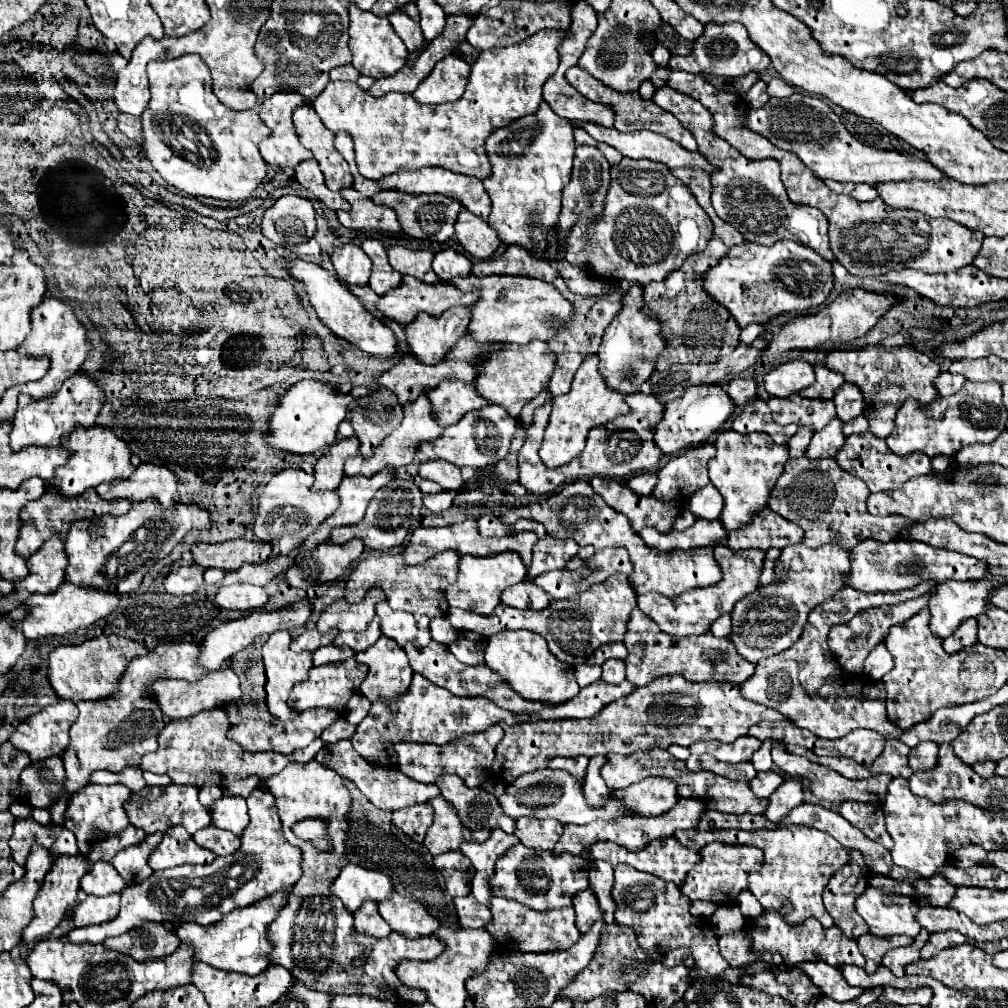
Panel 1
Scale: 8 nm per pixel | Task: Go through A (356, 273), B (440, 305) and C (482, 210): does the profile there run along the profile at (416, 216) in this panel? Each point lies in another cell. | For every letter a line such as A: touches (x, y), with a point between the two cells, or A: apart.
A: apart
B: apart
C: touches (421, 193)

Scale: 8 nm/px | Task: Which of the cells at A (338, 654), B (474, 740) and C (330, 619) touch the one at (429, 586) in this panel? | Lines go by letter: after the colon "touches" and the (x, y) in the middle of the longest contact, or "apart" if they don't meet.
A: apart
B: apart
C: touches (364, 596)

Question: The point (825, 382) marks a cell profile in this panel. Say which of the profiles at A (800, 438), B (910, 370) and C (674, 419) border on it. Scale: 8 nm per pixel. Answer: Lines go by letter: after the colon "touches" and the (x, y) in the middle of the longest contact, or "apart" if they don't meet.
A: apart
B: touches (836, 371)
C: apart

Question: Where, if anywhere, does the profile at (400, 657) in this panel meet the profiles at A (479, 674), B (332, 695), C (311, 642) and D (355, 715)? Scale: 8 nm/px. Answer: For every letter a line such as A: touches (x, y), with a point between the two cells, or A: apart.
A: touches (408, 660)
B: touches (367, 671)
C: apart
D: touches (365, 697)

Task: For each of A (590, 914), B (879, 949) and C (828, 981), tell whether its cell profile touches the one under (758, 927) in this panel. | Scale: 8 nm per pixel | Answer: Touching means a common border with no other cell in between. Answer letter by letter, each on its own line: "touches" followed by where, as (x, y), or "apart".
A: apart
B: touches (861, 953)
C: touches (817, 961)

